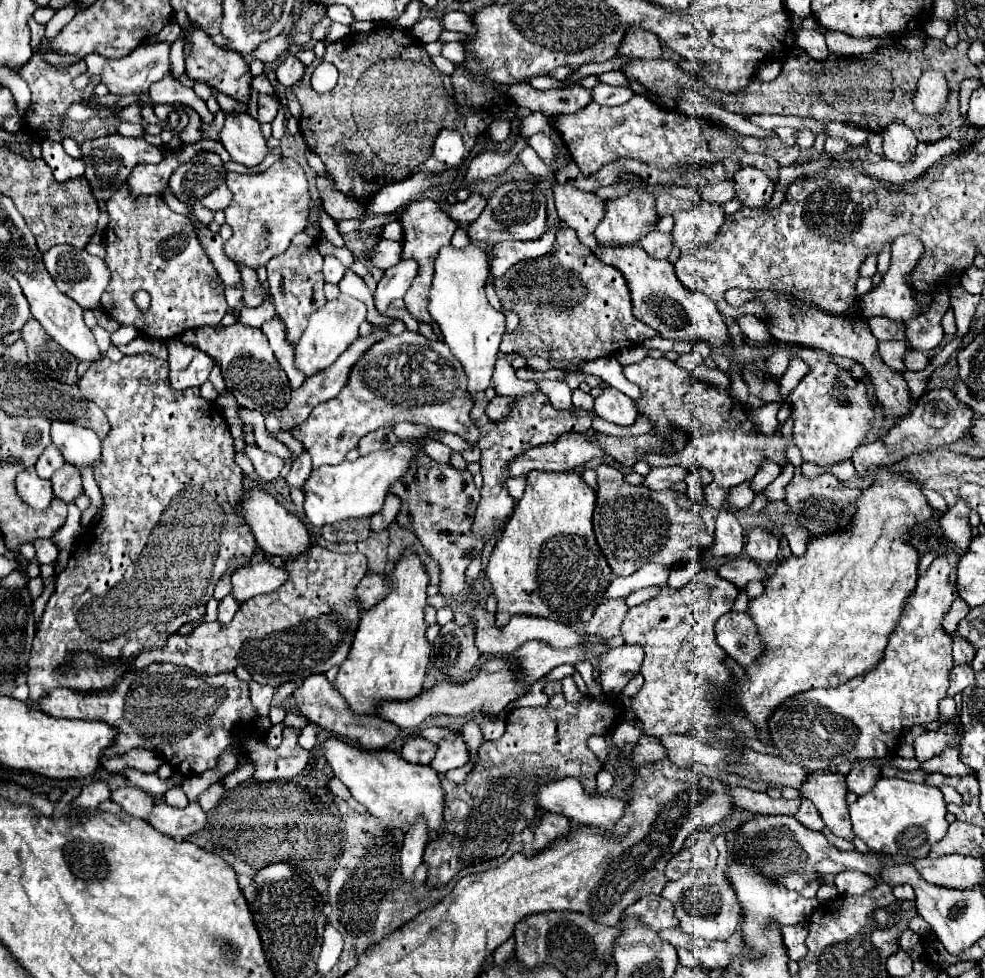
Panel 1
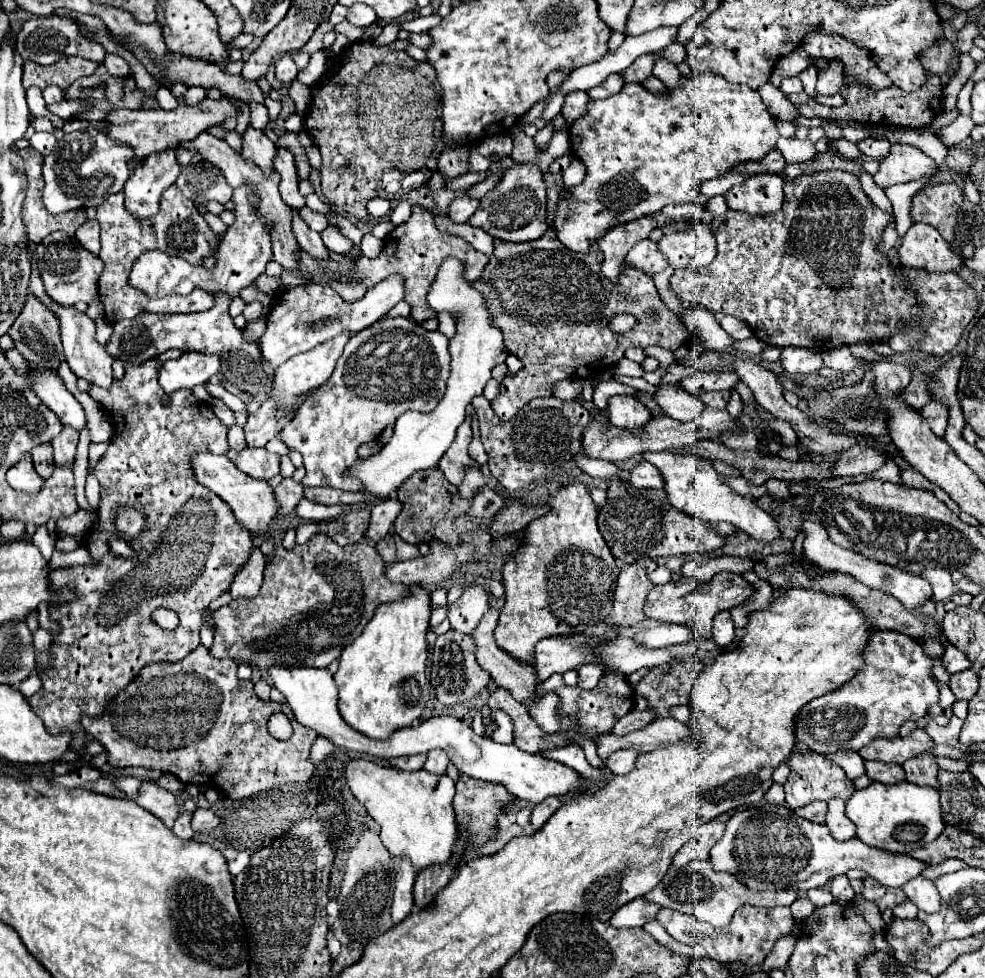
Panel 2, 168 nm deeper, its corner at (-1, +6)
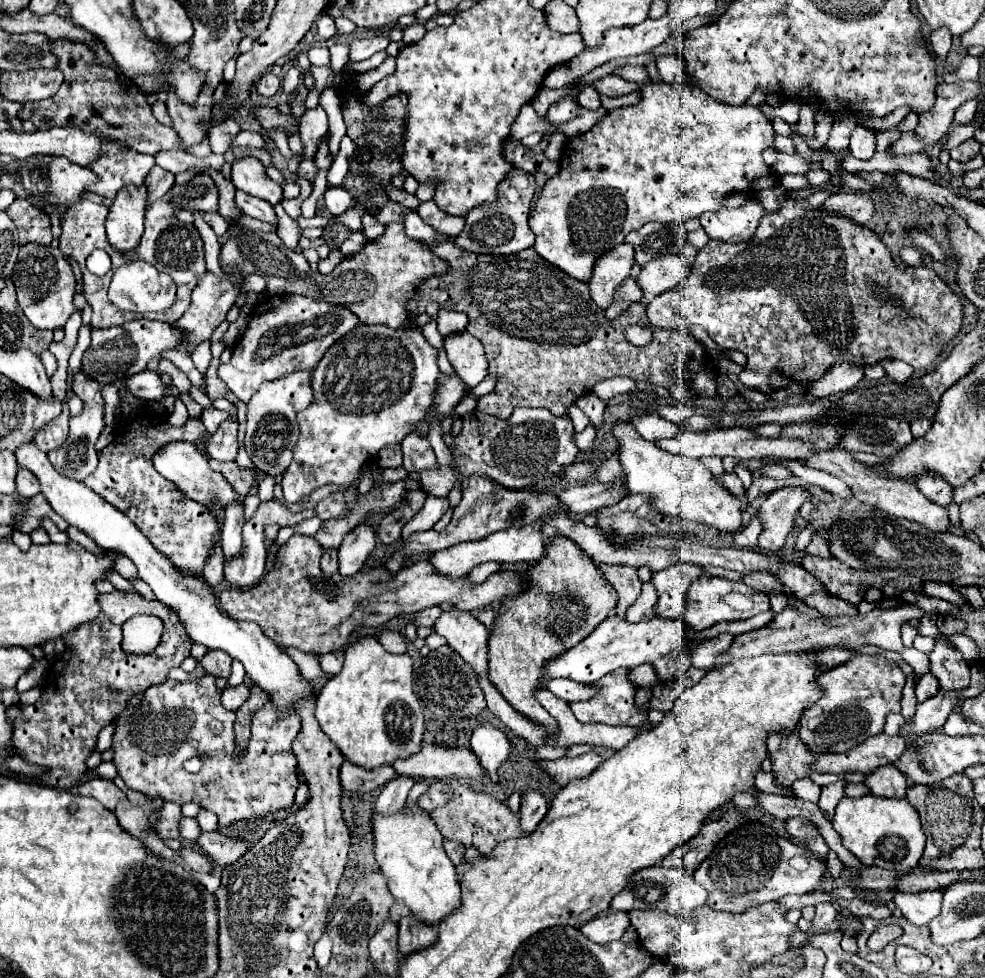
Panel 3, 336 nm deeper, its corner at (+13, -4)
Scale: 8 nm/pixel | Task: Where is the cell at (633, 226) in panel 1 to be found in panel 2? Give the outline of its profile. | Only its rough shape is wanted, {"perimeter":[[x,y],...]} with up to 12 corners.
{"perimeter":[[652,216],[610,228],[600,240],[602,274],[616,282],[634,242],[656,228]]}

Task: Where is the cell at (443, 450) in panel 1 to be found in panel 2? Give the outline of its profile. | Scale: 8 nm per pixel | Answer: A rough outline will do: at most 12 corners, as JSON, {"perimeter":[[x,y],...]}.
{"perimeter":[[470,422],[458,434],[438,468],[460,486],[464,468],[474,460],[468,456],[472,440]]}

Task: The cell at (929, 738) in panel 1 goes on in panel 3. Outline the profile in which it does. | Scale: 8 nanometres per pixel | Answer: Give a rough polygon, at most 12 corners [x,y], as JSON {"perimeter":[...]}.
{"perimeter":[[878,734],[848,752],[824,752],[814,772],[862,772],[892,764],[902,736]]}

